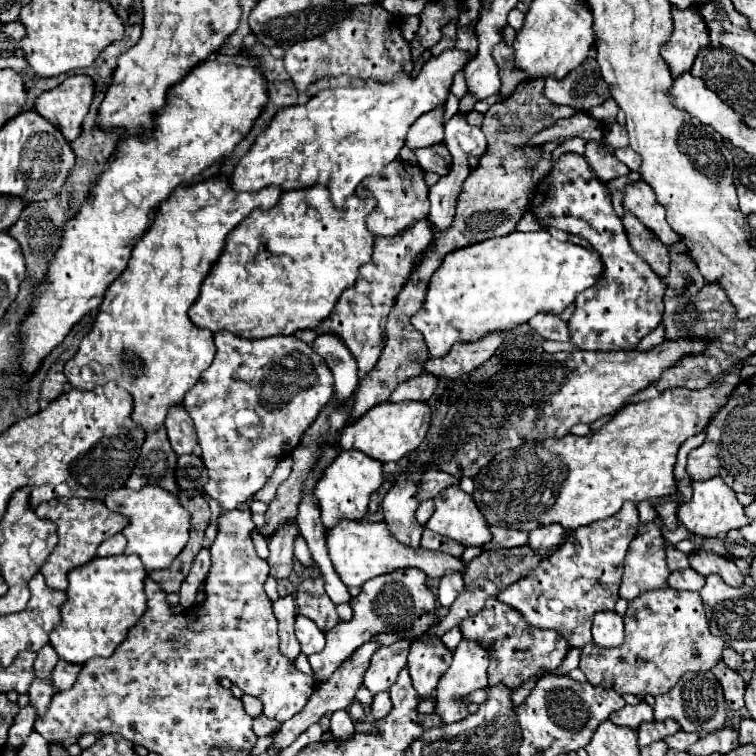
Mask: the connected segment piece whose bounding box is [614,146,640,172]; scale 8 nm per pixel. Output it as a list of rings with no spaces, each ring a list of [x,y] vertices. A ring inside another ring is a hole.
[[[626,146],[626,148],[618,148],[614,156],[616,156],[620,162],[624,162],[630,170],[634,170],[634,172],[640,168],[640,158],[636,158],[636,152],[634,152],[634,150],[628,150],[628,146]]]

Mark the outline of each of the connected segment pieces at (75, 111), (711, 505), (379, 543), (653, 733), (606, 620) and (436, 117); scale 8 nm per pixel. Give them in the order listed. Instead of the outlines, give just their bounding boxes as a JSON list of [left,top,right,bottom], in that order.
[[34,76,92,142],[678,478,750,536],[328,520,462,586],[638,720,680,746],[592,610,624,646],[406,108,444,150]]

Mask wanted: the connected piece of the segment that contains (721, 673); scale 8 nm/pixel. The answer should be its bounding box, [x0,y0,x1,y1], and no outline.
[712,660,746,710]

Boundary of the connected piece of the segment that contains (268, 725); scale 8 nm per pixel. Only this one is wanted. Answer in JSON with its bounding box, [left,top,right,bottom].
[253,715,281,737]

